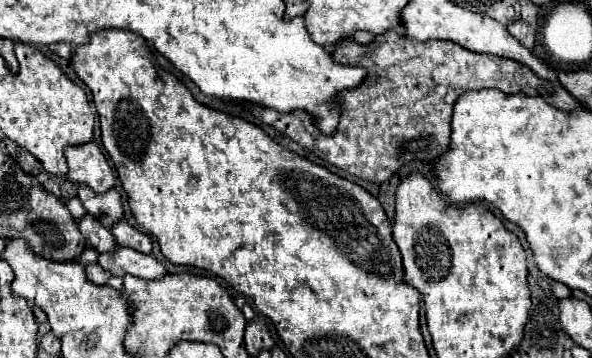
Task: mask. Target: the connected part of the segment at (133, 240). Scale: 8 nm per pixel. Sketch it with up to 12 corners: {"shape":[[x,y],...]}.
{"shape":[[119,219],[111,233],[119,245],[151,253],[151,239]]}

